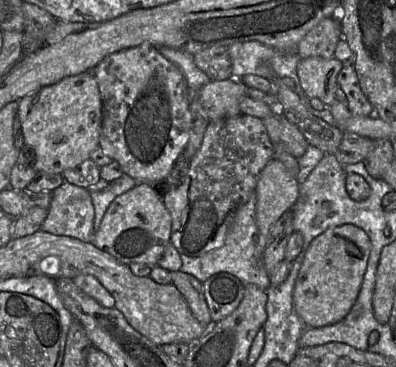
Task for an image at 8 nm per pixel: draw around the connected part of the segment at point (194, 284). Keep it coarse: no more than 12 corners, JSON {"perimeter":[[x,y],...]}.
{"perimeter":[[179,270],[171,284],[191,313],[205,327],[211,321],[202,283]]}

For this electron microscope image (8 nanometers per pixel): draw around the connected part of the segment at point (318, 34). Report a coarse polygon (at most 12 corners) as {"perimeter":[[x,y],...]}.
{"perimeter":[[324,18],[298,43],[300,59],[330,59],[340,22]]}

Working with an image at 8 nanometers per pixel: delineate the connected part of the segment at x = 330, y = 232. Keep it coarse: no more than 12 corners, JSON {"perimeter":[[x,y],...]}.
{"perimeter":[[344,224],[310,243],[293,305],[306,328],[343,320],[371,251]]}

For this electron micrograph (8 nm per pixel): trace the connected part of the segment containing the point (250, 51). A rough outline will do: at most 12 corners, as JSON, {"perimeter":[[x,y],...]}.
{"perimeter":[[258,41],[228,46],[232,77],[289,77],[300,100],[310,101],[297,75],[271,47]]}

